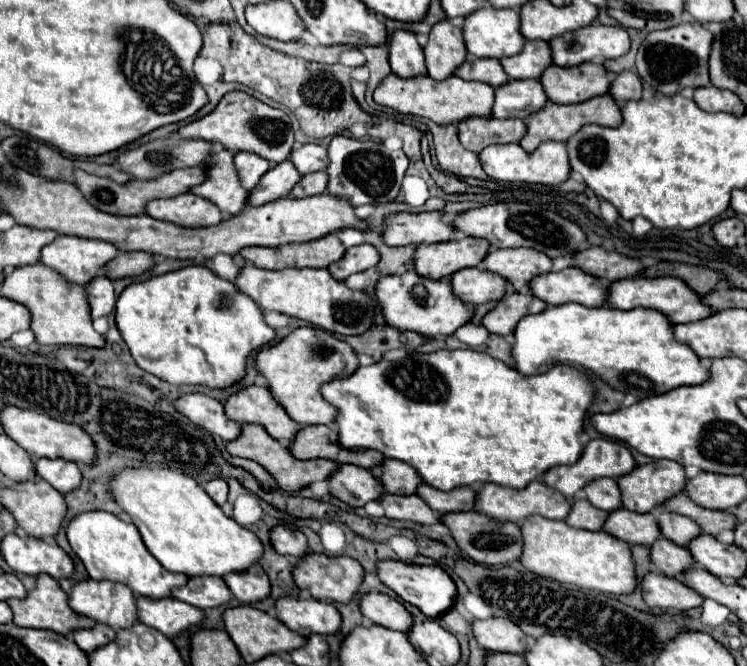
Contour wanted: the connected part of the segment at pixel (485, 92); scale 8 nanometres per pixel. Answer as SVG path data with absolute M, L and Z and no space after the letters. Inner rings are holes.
M393 72L375 88L373 100L381 106L393 108L403 114L415 114L429 118L437 124L457 124L463 118L471 116L491 116L493 106L493 88L481 82L465 82L457 76L449 76L447 80L433 80L429 76L415 76L415 78L401 78Z

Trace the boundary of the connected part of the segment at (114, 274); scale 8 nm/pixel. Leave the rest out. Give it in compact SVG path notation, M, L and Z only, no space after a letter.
M119 252L115 260L107 264L107 268L101 268L99 274L109 276L111 280L117 278L133 278L141 276L143 272L153 268L153 254L149 252Z

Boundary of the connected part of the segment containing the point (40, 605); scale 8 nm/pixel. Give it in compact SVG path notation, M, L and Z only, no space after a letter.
M39 574L35 588L27 592L27 596L23 600L17 598L9 598L7 600L9 608L13 610L13 622L17 626L25 626L25 628L45 628L45 630L53 630L59 634L69 634L73 632L73 628L93 628L95 620L87 618L87 616L79 616L77 612L73 612L67 604L67 594L61 590L61 586L47 574Z

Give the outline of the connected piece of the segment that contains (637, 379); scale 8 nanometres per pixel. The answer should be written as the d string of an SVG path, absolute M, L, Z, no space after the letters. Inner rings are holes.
M573 302L549 306L545 312L525 316L517 324L513 358L517 364L515 368L527 376L543 374L559 362L575 364L593 372L603 382L609 382L609 386L641 398L709 380L709 370L701 364L701 358L689 344L673 336L671 320L659 310L649 308L587 308Z

